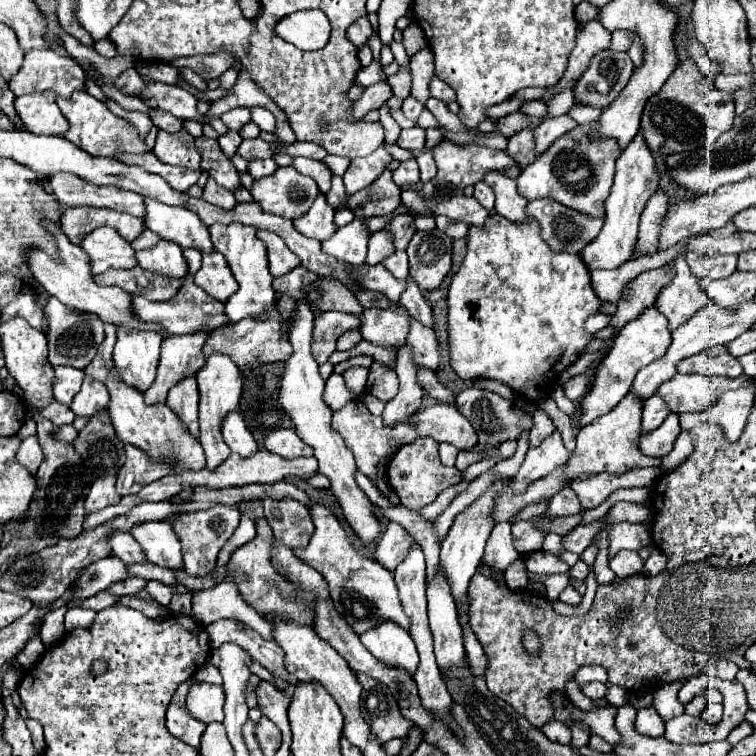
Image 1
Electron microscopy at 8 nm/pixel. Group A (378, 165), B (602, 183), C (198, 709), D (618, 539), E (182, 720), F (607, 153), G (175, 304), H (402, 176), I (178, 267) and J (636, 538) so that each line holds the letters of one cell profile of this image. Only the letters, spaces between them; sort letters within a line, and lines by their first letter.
A
B F
C
D J
E
G
H
I

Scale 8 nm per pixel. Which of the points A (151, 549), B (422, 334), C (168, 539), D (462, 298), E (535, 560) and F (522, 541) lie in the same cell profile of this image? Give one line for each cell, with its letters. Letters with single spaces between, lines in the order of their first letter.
A C
B
D
E
F

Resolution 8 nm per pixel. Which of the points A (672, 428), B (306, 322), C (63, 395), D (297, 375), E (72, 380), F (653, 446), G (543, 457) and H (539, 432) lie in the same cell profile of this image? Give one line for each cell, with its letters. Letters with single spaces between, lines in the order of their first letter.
A F
B D
C E
G
H

